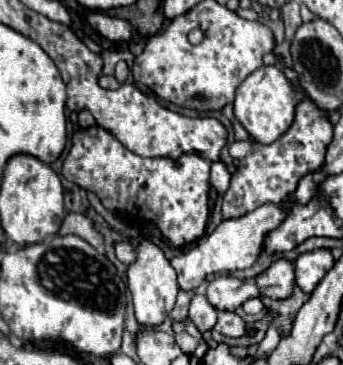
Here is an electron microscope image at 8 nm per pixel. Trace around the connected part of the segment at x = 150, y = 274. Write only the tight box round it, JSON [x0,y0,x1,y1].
[128,239,178,327]

